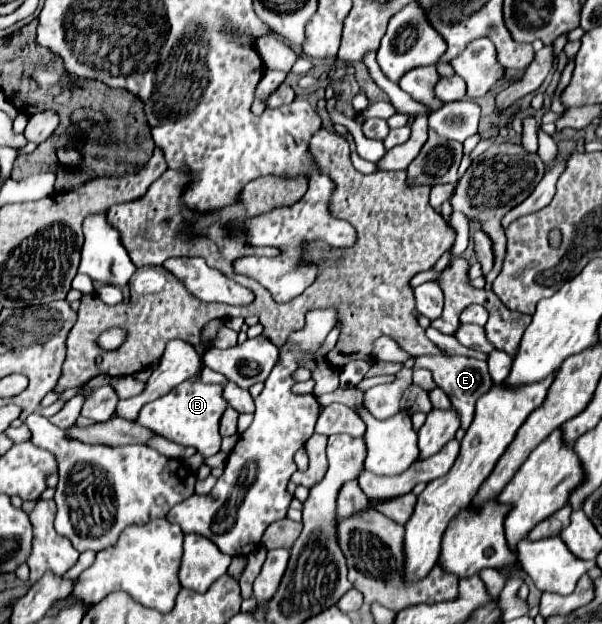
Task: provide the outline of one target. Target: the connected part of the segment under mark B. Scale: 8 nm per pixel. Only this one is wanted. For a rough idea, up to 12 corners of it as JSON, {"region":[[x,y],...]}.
{"region":[[184,382],[142,406],[136,424],[220,450],[224,386]]}

